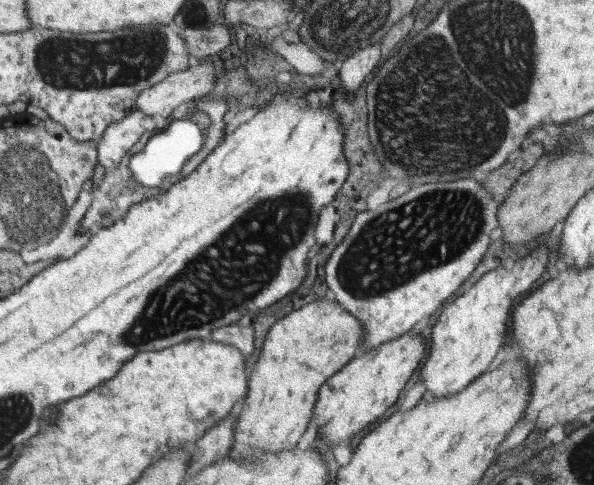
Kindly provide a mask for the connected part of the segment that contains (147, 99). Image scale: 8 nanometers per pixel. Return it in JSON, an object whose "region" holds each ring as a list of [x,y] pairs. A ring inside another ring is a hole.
{"region":[[[210,62],[206,64],[195,64],[192,68],[187,68],[182,72],[175,72],[168,78],[162,80],[161,83],[154,85],[142,91],[138,95],[135,109],[145,115],[156,116],[158,118],[171,119],[173,116],[181,113],[184,108],[190,107],[191,103],[198,98],[203,98],[206,94],[210,94],[216,88],[216,75],[218,68],[216,64]]]}

